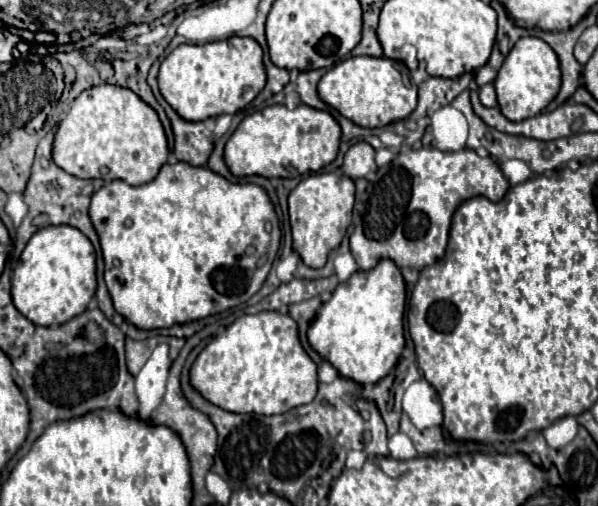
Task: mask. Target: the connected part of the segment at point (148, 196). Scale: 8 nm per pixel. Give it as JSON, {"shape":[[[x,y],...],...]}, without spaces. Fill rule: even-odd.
{"shape":[[[182,161],[166,163],[158,177],[144,185],[104,183],[92,195],[88,213],[100,239],[104,281],[114,309],[138,329],[186,325],[246,303],[266,281],[280,247],[278,219],[262,187],[230,183],[206,167],[192,167]]]}

